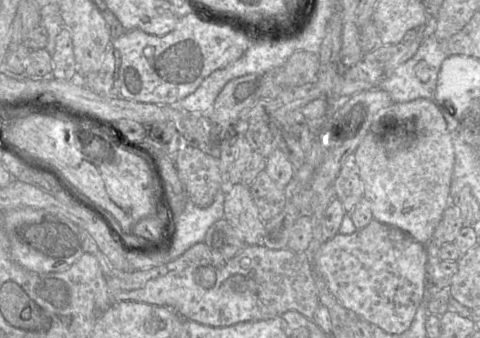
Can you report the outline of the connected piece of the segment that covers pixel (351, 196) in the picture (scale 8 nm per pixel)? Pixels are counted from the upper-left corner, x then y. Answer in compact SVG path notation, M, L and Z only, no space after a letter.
M354 154L349 155L341 166L333 188L346 213L352 212L356 204L364 198L363 183Z

